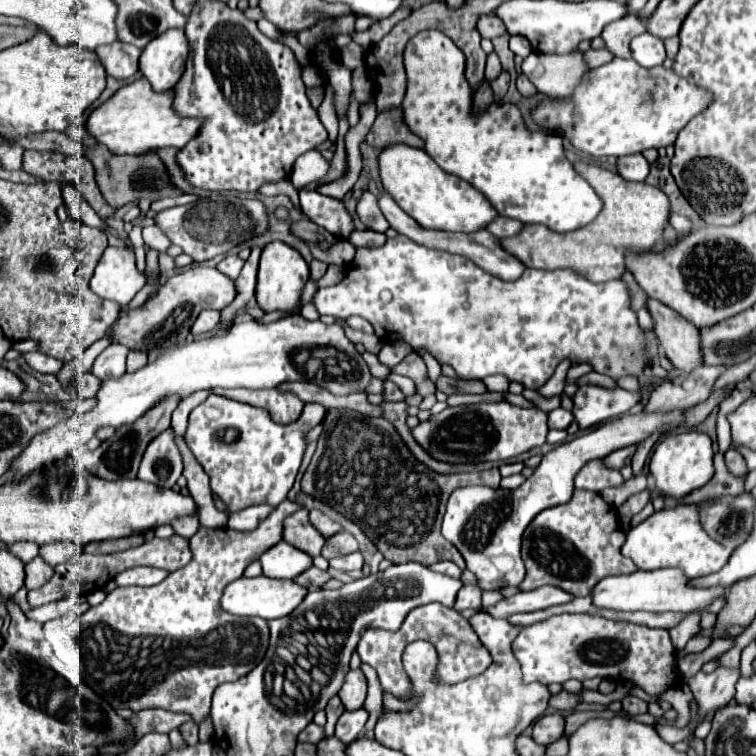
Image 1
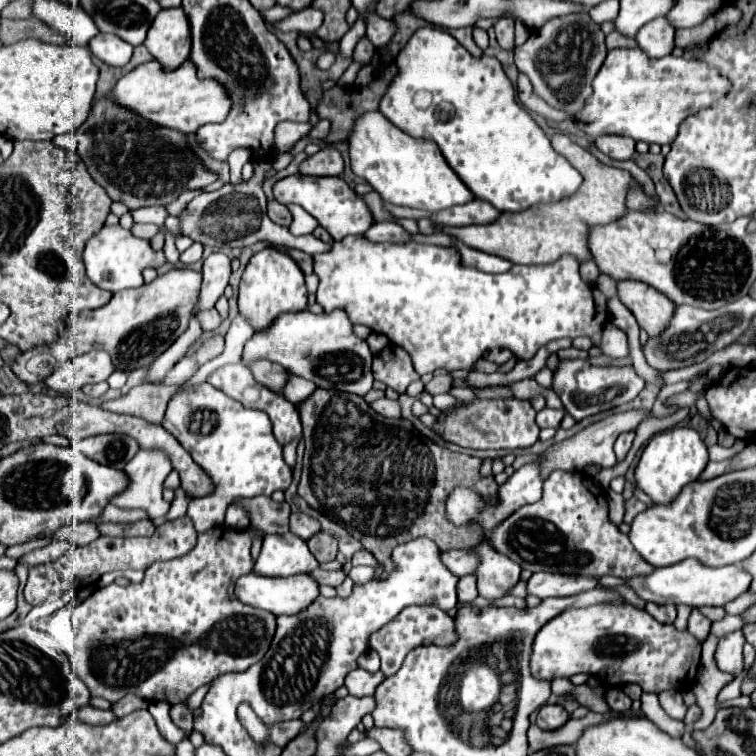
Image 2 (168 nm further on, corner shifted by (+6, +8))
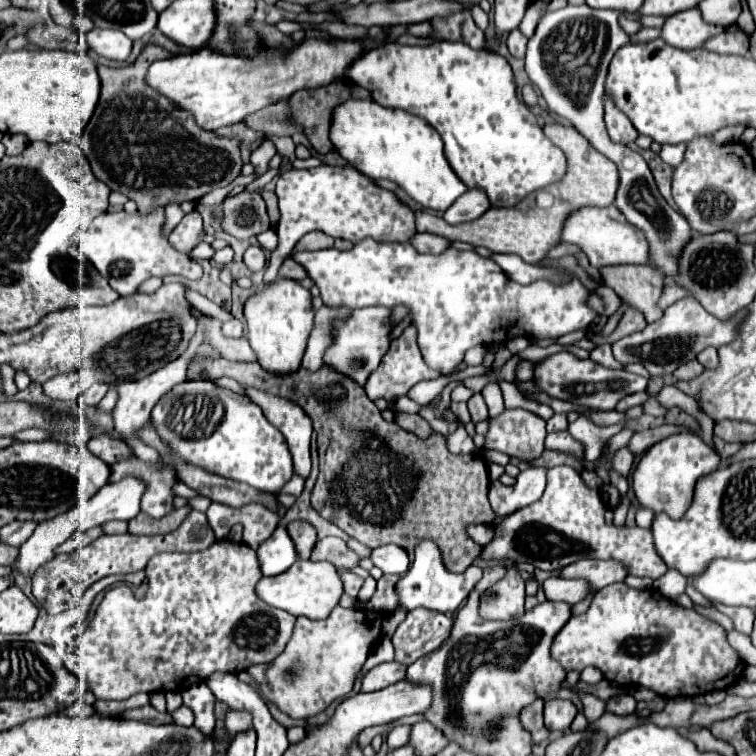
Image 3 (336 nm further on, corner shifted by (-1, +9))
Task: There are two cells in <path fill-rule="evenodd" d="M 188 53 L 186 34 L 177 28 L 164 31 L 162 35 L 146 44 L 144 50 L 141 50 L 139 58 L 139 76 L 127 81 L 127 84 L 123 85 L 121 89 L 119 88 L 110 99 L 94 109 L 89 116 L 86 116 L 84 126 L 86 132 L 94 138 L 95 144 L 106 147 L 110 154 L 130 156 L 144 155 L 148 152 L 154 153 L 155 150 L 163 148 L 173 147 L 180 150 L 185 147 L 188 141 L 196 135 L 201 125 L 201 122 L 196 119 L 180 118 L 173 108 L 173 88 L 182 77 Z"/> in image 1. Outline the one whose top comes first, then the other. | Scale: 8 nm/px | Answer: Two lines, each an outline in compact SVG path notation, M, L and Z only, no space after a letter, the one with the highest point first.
M183 30L164 31L141 50L138 75L151 85L153 91L164 93L173 90L182 77L188 53Z
M139 76L127 81L106 102L86 116L86 132L114 155L144 155L163 148L182 149L196 135L201 122L183 119L174 112L174 91L158 93Z

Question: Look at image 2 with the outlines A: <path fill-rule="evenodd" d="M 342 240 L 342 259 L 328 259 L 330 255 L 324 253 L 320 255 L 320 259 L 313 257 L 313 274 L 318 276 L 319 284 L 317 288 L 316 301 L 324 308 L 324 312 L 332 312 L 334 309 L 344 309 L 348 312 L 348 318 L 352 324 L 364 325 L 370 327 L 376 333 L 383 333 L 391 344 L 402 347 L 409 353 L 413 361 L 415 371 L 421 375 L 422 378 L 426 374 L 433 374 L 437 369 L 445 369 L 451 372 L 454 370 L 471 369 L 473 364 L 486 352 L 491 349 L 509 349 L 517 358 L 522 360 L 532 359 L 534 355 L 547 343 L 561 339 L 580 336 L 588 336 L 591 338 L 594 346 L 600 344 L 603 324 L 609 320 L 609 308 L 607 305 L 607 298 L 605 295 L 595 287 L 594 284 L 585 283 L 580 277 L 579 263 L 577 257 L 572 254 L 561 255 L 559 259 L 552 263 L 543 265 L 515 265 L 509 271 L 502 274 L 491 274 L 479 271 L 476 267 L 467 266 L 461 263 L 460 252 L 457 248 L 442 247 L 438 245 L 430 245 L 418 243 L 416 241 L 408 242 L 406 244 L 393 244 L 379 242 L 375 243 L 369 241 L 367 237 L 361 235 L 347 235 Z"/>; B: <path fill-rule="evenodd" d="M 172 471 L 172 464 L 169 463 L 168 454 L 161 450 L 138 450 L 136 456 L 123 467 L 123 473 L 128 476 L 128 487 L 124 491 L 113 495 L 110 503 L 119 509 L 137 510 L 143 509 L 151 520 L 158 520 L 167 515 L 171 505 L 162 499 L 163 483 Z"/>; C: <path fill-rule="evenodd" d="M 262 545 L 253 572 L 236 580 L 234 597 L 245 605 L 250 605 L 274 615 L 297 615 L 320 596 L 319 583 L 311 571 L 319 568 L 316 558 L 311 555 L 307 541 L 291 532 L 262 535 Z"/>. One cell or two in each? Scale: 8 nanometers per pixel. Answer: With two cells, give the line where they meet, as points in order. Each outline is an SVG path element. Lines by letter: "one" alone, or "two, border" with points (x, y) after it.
A: one
B: one
C: two, border (252, 572), (266, 576), (289, 576), (306, 571), (310, 573)

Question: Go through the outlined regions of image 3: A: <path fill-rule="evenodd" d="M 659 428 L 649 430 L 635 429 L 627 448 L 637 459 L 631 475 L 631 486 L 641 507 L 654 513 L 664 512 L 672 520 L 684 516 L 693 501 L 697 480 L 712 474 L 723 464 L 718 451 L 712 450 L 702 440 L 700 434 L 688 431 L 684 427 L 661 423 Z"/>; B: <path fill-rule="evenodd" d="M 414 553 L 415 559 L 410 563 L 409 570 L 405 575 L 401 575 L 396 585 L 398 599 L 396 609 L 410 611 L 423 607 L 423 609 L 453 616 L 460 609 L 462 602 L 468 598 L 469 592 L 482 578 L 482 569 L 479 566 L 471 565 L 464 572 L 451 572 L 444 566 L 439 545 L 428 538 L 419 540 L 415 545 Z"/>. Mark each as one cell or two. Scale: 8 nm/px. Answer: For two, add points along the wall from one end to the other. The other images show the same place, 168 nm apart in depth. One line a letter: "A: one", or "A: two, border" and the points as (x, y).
A: two, border (686, 430), (672, 433), (660, 439), (636, 458)
B: one

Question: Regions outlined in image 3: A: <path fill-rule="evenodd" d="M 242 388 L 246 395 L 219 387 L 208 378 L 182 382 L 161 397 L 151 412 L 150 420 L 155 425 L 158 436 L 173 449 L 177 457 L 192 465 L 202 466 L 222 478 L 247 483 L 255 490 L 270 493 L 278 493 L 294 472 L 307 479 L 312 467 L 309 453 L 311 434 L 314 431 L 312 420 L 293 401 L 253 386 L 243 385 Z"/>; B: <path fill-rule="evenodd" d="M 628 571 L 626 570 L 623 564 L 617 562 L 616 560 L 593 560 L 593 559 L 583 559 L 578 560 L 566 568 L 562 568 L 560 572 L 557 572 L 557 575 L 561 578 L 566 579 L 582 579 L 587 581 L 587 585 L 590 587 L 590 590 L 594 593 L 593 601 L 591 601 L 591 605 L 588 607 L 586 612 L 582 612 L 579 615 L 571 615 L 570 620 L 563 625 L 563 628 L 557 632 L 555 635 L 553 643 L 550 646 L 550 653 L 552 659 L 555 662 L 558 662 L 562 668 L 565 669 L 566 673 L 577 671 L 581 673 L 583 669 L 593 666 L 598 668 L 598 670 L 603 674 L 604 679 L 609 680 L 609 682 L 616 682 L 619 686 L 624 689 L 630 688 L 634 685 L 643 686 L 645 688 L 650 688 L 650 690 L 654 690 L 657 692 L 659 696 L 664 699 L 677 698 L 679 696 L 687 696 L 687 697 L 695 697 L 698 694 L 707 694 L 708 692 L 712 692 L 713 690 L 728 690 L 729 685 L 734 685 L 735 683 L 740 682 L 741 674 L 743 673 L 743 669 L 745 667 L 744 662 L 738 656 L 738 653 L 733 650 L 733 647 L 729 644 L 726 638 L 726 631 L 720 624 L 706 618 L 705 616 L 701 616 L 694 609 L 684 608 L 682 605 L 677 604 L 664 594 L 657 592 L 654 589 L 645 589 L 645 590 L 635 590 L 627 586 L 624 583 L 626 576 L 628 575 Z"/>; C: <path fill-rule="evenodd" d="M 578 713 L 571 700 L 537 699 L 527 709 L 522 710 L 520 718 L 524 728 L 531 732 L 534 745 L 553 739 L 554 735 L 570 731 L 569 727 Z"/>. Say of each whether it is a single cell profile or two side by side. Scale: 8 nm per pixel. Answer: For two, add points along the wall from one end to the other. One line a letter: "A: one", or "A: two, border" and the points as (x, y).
A: two, border (245, 395), (260, 407), (265, 417), (283, 436), (294, 471)
B: two, border (623, 582), (610, 583), (593, 592)
C: two, border (544, 701), (543, 722), (554, 734)

